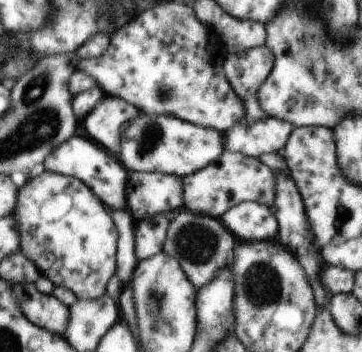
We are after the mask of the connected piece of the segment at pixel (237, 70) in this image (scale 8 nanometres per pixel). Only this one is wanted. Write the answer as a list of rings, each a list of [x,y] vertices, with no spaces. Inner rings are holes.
[[[266,45],[251,48],[241,55],[230,53],[225,59],[225,76],[235,94],[243,100],[247,124],[268,119],[257,100],[257,92],[261,84],[269,78],[273,65],[273,52]]]

